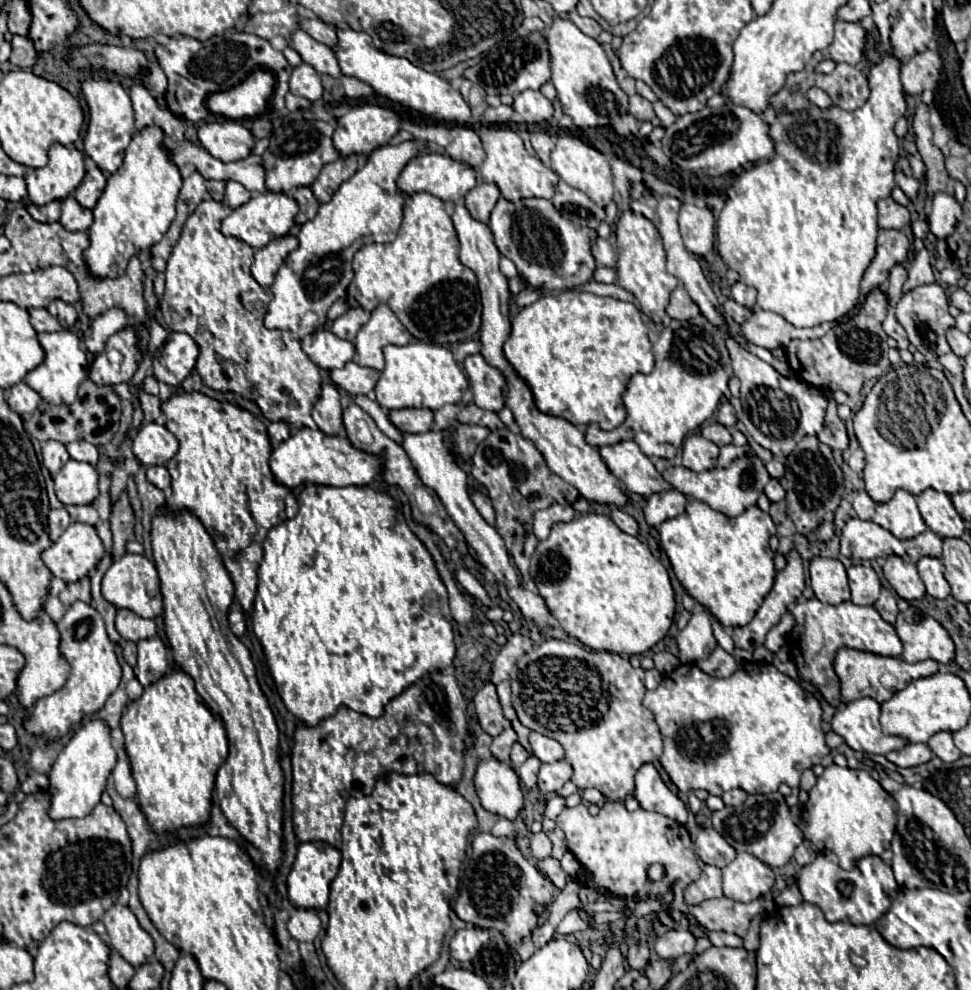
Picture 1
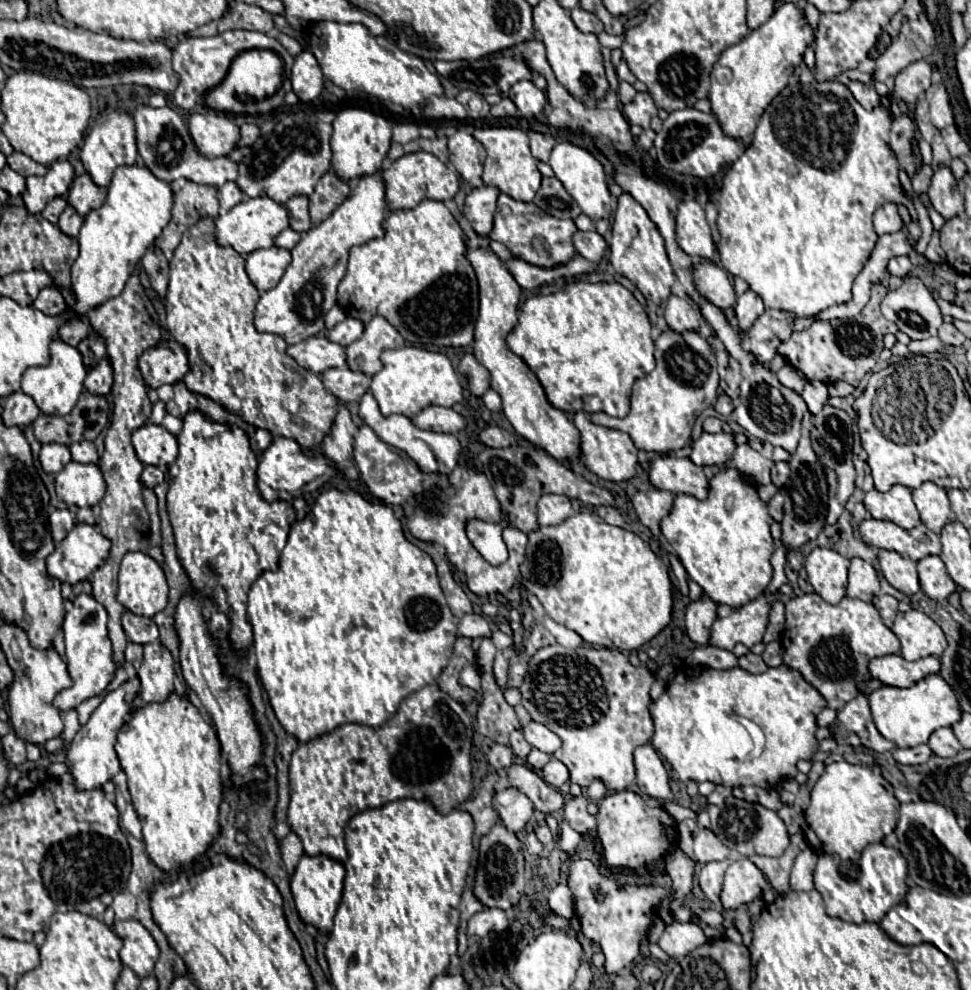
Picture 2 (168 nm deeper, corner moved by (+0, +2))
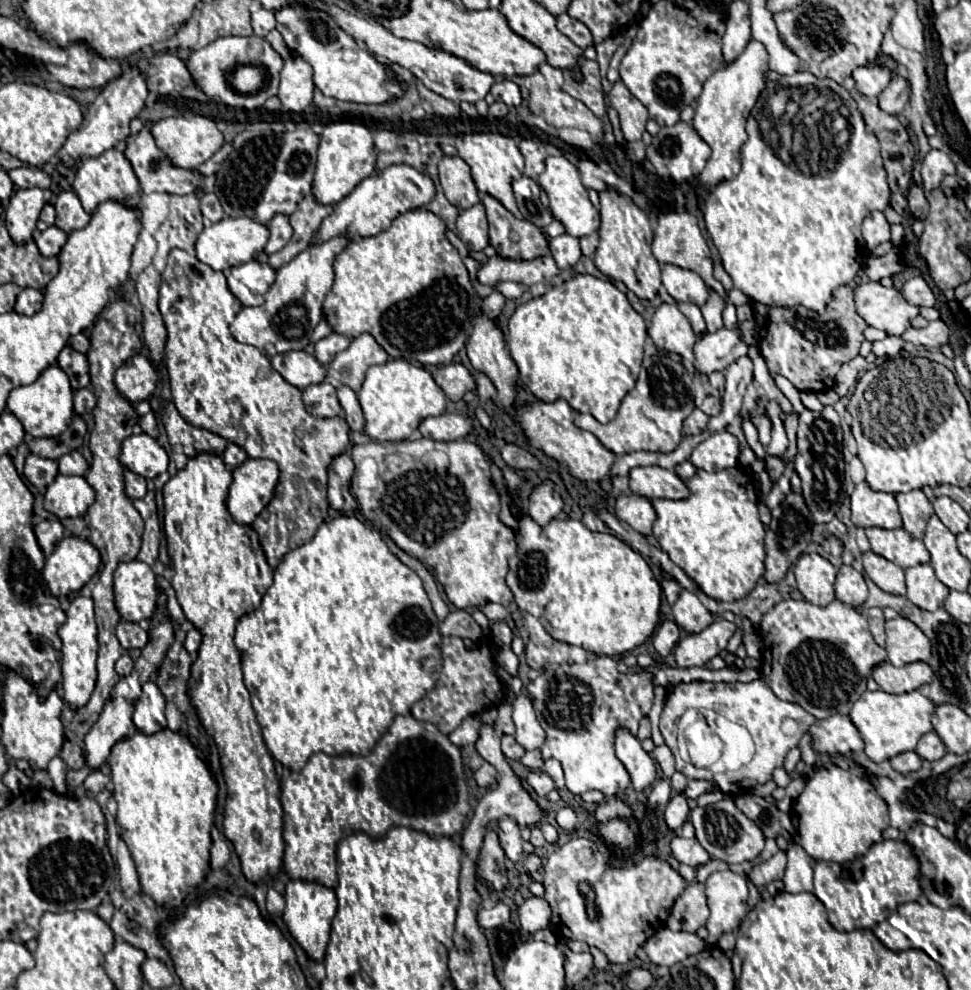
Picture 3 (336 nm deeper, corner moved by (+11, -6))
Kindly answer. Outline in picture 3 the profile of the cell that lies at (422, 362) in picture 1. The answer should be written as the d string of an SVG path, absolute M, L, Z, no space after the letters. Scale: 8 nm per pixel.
M391 358L385 364L371 366L357 394L363 408L365 426L363 434L377 442L403 442L407 440L427 416L439 416L445 412L445 394L435 384L431 374L419 366L413 366L401 358Z

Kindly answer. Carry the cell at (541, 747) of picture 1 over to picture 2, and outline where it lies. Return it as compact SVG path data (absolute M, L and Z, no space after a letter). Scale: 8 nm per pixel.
M530 722L526 728L522 728L522 732L524 732L526 740L528 740L534 748L538 748L538 750L550 754L550 756L562 746L562 740L560 740L554 732L550 732L544 724Z

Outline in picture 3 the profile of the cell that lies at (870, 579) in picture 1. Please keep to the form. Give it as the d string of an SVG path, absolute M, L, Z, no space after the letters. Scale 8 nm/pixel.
M841 566L835 580L835 596L837 600L849 604L849 606L861 606L867 600L867 584L861 572L857 572L853 566Z

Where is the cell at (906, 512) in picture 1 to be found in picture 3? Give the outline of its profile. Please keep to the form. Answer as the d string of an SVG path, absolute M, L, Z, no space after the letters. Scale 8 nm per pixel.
M859 482L851 494L851 522L859 528L901 528L901 516L895 504L895 496L887 492L875 492L869 484Z

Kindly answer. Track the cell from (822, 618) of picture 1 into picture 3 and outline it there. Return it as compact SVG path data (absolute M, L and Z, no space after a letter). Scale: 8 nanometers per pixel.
M783 600L763 614L759 622L759 634L763 640L761 678L771 686L775 696L799 704L815 718L849 714L855 700L867 690L867 678L871 676L873 668L887 658L887 650L875 644L867 628L867 618L861 616L853 606L839 600L833 600L825 608L813 606L805 600Z

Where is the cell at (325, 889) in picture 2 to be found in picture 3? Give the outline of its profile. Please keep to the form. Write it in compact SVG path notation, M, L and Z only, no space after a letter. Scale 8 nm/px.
M289 880L285 888L285 914L283 920L291 932L291 936L301 944L301 948L307 952L307 956L313 962L321 962L329 944L329 932L331 932L331 920L337 912L337 898L331 888L325 888L315 882L303 882L303 880Z

